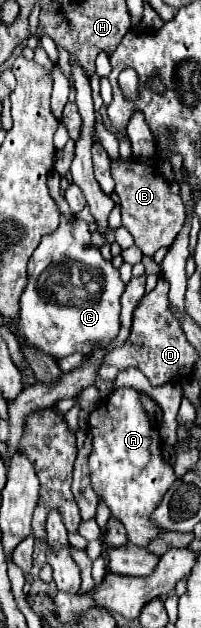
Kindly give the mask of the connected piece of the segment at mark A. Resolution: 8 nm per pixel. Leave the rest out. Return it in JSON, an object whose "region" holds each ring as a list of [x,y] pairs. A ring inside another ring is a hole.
{"region":[[[134,388],[114,390],[90,414],[88,424],[92,434],[92,454],[88,458],[92,486],[110,506],[114,518],[124,524],[130,534],[130,542],[136,546],[148,546],[150,540],[162,534],[150,516],[162,502],[168,488],[176,482],[172,466],[162,456],[160,432],[150,422],[150,416],[142,406],[140,392]]]}

